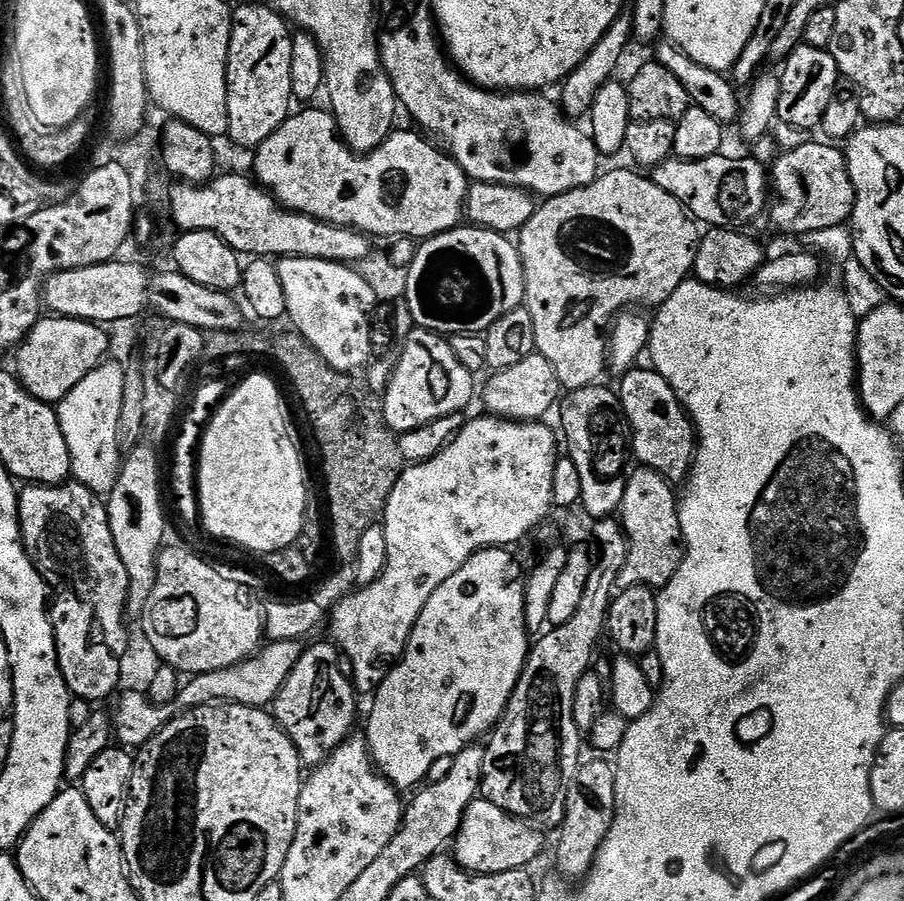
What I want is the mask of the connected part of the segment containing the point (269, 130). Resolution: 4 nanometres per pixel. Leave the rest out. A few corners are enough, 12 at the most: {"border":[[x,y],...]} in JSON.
{"border":[[263,2],[233,11],[227,139],[259,148],[289,118],[293,35]]}

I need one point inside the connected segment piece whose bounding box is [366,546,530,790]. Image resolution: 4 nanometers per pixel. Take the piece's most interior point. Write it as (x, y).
(466, 653)

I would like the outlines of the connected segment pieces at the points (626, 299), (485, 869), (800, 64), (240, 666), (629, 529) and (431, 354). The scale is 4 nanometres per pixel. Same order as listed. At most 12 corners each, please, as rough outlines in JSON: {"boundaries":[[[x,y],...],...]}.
{"boundaries":[[[605,171],[518,233],[536,352],[595,385],[605,332],[664,304],[701,233]],[[478,798],[454,837],[477,874],[518,872],[540,856],[541,829]],[[801,42],[778,72],[777,121],[807,133],[841,79],[831,51]],[[271,641],[248,659],[183,681],[180,710],[267,709],[302,651]],[[653,468],[627,477],[628,539],[617,589],[664,588],[684,557],[673,485]],[[403,337],[382,393],[399,434],[464,412],[474,375],[449,341]]]}

